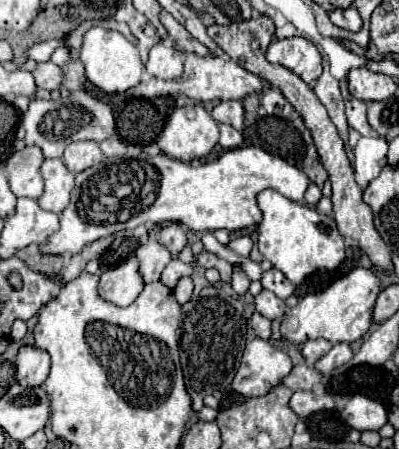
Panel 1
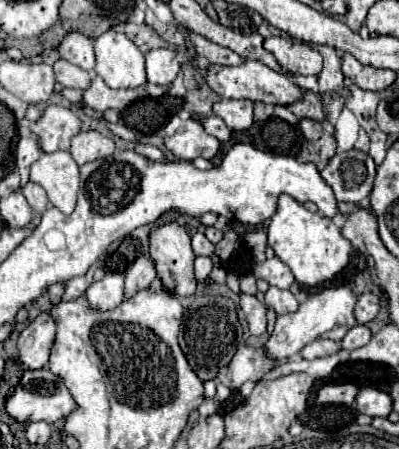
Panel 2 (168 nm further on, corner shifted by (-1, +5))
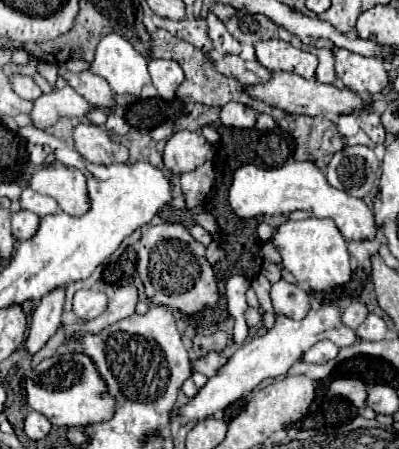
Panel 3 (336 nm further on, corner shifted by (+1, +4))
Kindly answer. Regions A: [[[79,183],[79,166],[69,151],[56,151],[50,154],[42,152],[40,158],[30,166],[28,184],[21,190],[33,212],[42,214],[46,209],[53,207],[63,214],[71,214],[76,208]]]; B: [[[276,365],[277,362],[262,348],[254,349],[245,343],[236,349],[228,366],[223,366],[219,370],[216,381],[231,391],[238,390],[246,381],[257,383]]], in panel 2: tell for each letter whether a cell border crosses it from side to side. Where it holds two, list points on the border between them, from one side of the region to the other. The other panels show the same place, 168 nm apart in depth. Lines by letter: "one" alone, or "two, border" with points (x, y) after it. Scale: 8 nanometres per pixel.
A: two, border (29, 180), (36, 182), (43, 189), (51, 206)
B: one

